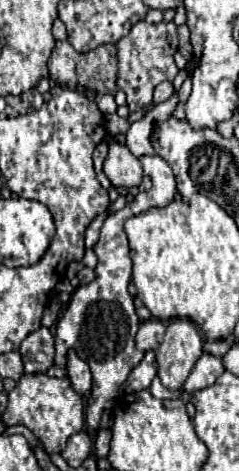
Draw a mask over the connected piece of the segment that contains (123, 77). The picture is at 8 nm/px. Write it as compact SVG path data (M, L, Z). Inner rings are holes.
M138 21L126 37L116 43L116 59L118 59L118 77L116 85L126 93L126 101L130 111L138 111L152 101L152 91L162 81L174 81L178 75L178 67L174 63L174 53L178 49L176 25L158 23L150 25L146 21Z

